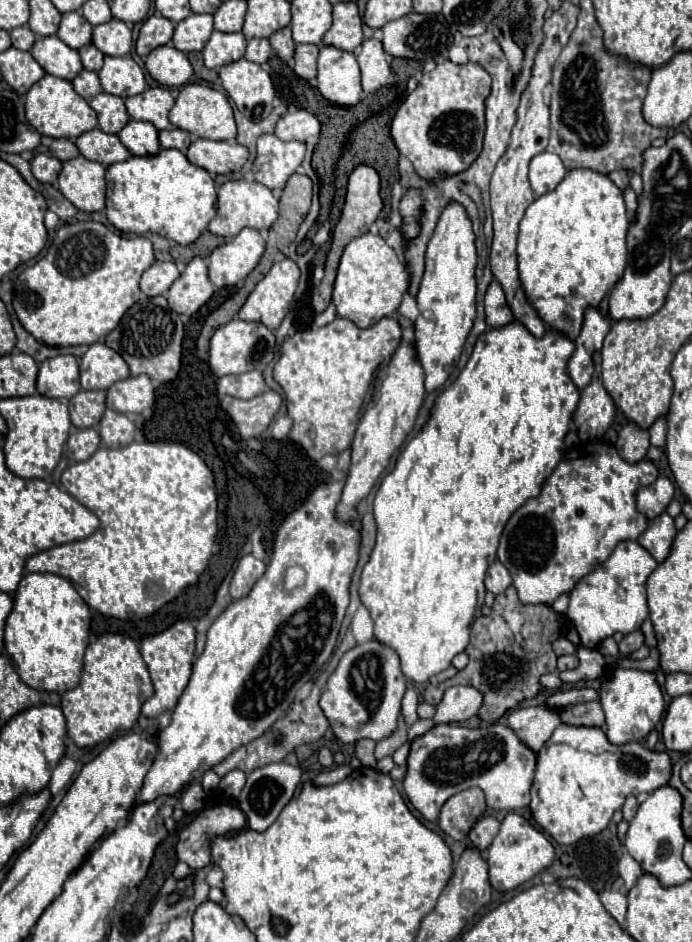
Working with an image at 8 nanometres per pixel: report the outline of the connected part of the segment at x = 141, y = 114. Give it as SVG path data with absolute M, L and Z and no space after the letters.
M149 87L147 91L125 99L127 111L133 119L149 121L149 123L157 125L159 131L173 127L167 117L173 103L175 103L175 99L171 97L171 93L165 87Z

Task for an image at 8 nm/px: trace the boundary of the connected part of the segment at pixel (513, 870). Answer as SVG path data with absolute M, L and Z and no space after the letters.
M509 813L501 821L501 829L493 839L491 847L487 849L485 857L489 863L489 879L493 889L511 891L521 883L529 881L531 877L535 877L537 873L541 873L543 869L547 869L555 859L555 849L551 841L539 829L535 829L523 815Z

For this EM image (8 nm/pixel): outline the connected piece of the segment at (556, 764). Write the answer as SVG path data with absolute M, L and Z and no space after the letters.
M559 725L539 749L537 771L531 789L531 813L535 821L563 845L601 833L625 797L651 793L671 779L671 757L647 749L643 743L613 745L599 727Z

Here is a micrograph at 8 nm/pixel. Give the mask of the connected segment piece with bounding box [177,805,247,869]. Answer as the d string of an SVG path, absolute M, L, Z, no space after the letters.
M215 805L203 809L181 833L177 857L191 869L203 869L211 863L211 841L229 831L239 831L247 823L243 811L231 805Z

